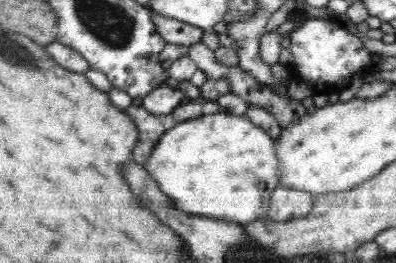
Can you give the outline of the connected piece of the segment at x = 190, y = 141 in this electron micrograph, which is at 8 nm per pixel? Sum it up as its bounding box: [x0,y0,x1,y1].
[145,111,280,224]

